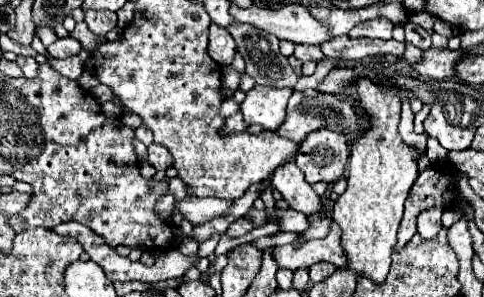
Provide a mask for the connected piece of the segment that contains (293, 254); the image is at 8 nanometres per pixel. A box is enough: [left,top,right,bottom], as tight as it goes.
[273,225,343,269]

